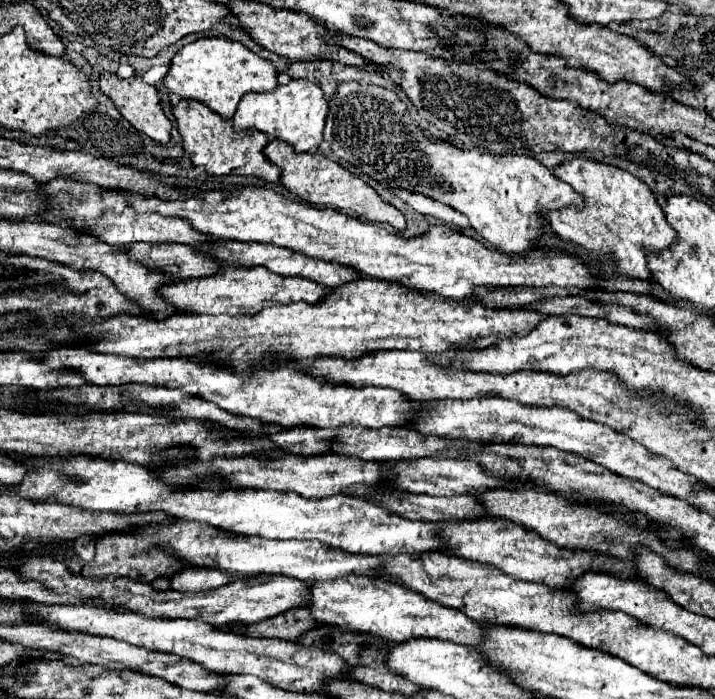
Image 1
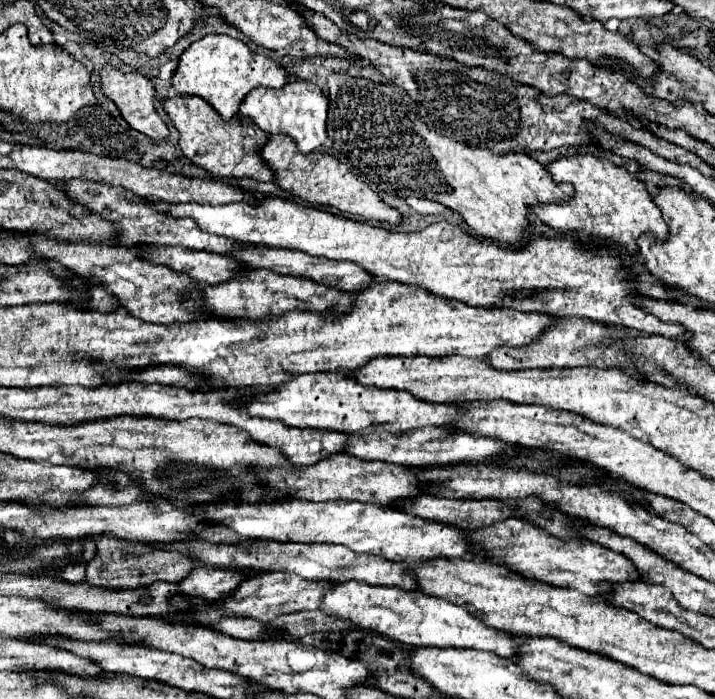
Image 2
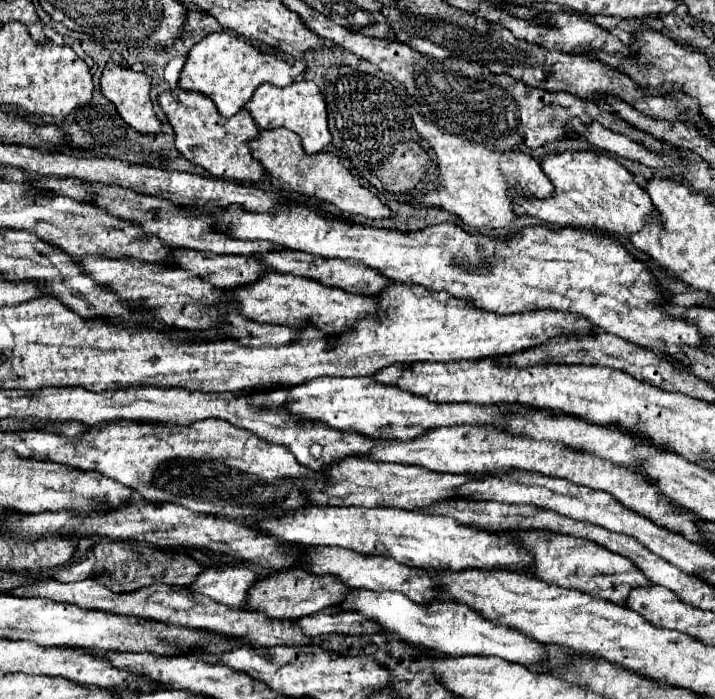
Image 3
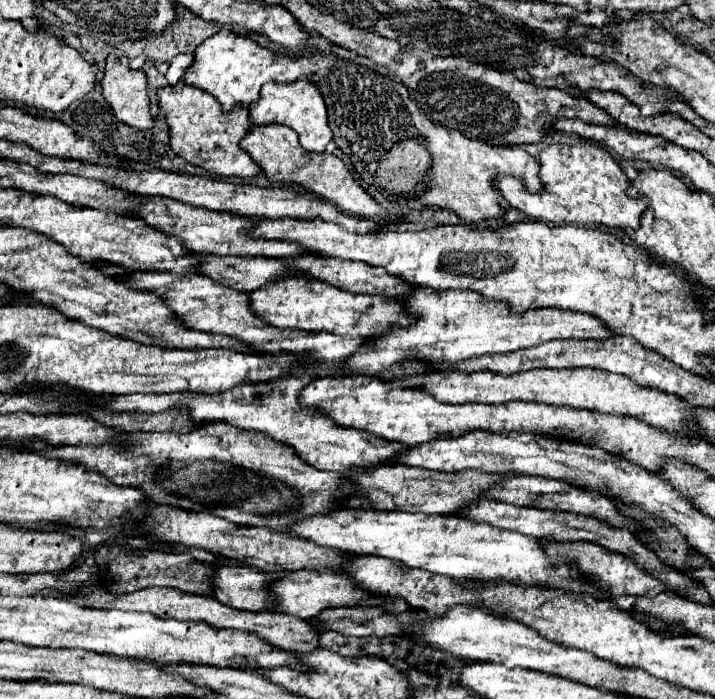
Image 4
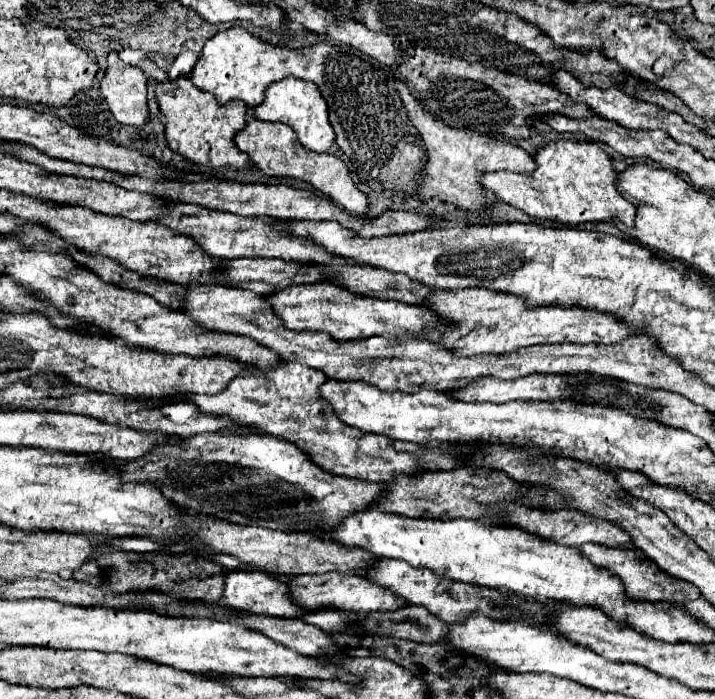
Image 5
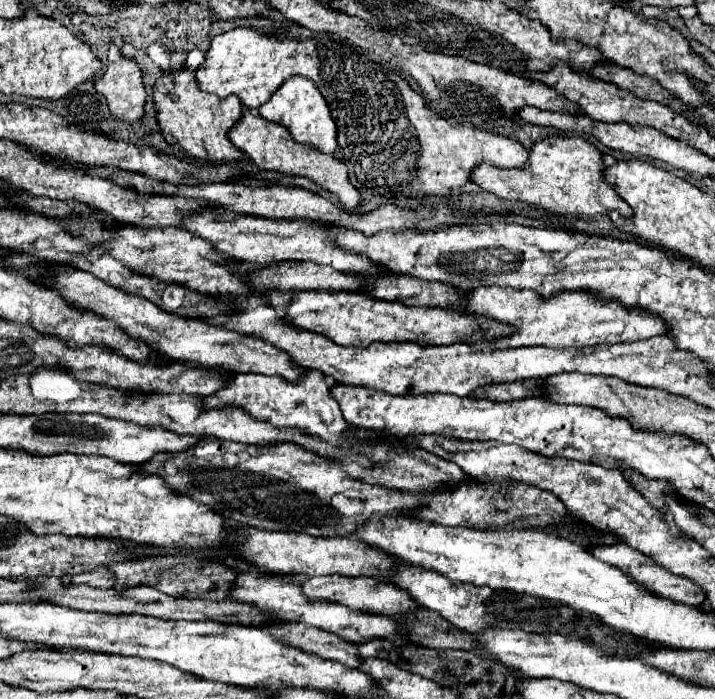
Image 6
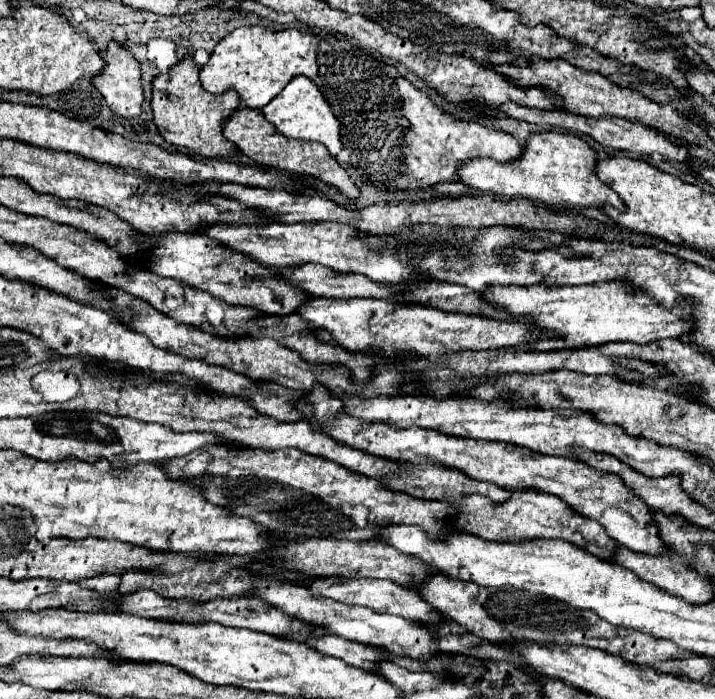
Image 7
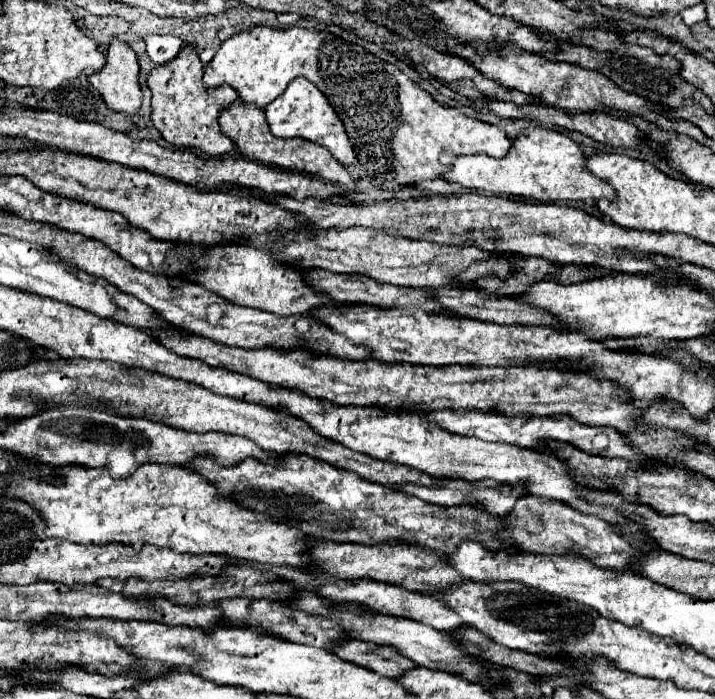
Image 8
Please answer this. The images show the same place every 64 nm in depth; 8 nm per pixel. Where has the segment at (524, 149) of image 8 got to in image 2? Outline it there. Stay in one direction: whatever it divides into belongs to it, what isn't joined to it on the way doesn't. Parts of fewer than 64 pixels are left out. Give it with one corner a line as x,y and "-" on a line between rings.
576,154
576,156
562,156
546,166
552,174
554,182
568,182
574,186
574,196
570,202
558,204
540,204
532,208
532,214
538,216
544,224
554,228
560,234
586,234
594,240
614,240
630,254
636,254
636,238
642,232
652,232
658,240
668,238
666,222
660,216
660,210
652,202
650,194
646,192
644,184
632,174
616,166
608,160
600,160
592,154

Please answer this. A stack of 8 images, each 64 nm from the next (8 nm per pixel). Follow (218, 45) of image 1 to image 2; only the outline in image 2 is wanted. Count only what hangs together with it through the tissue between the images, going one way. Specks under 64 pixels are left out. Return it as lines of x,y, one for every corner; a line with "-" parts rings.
208,34
202,40
190,44
190,48
180,56
172,84
178,94
192,94
208,100
224,120
230,120
250,90
256,86
282,88
288,78
290,74
282,64
252,52
242,40
230,38
226,34

